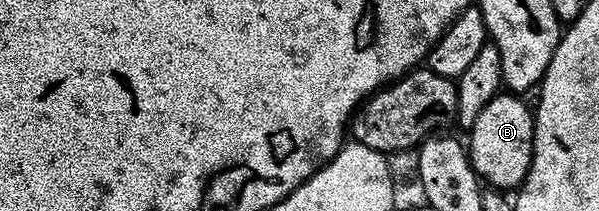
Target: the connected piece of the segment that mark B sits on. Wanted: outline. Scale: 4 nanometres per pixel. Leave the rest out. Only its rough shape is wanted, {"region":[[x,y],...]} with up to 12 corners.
{"region":[[499,92],[469,127],[471,168],[514,192],[534,159],[534,116]]}

